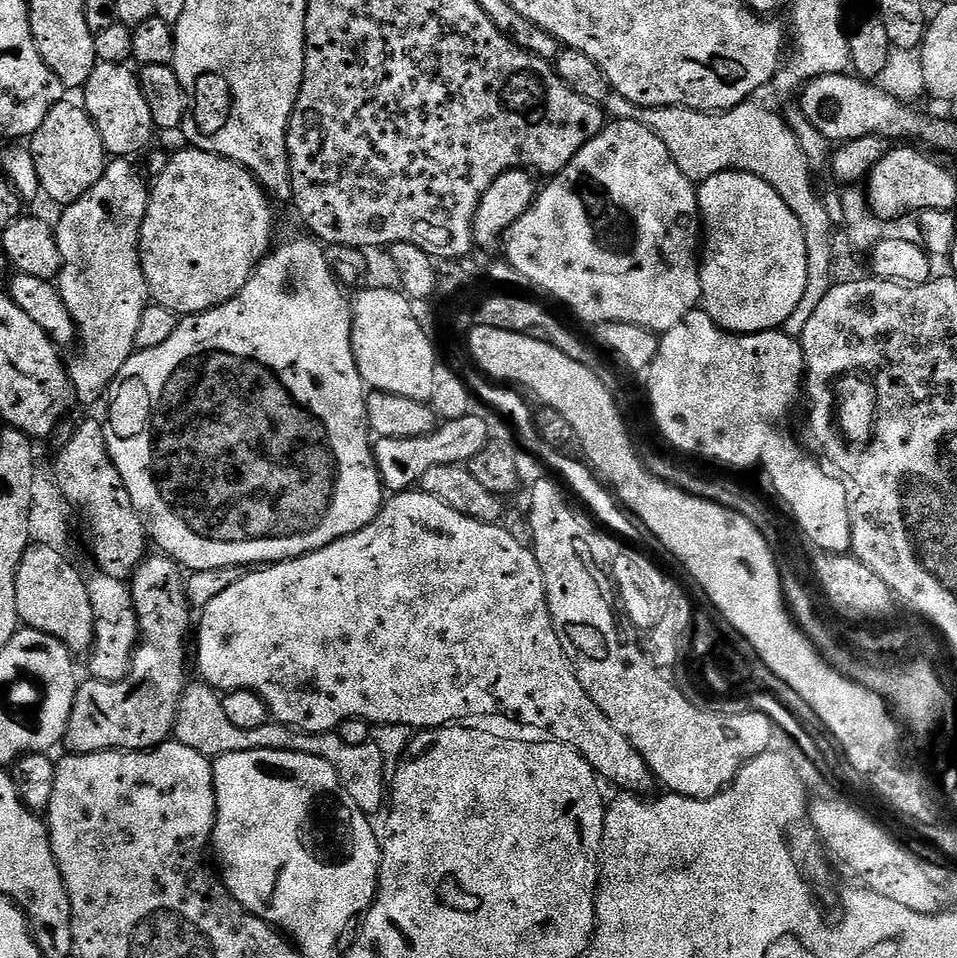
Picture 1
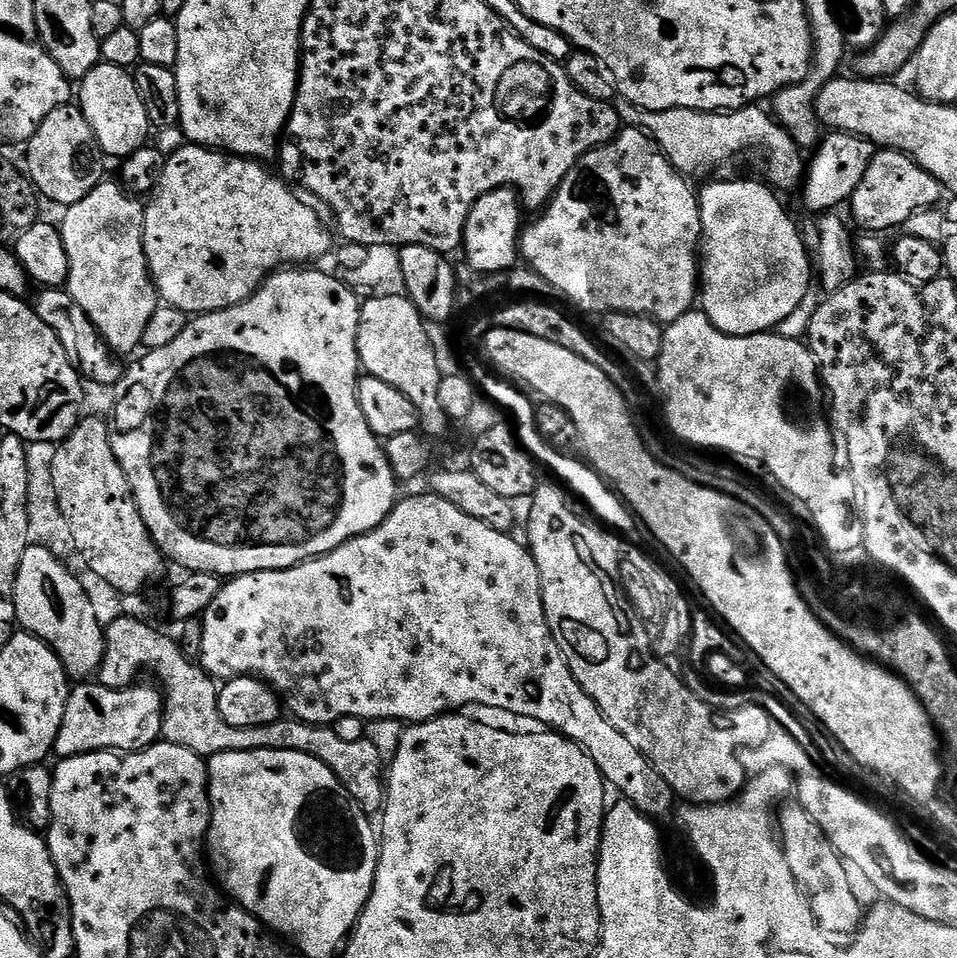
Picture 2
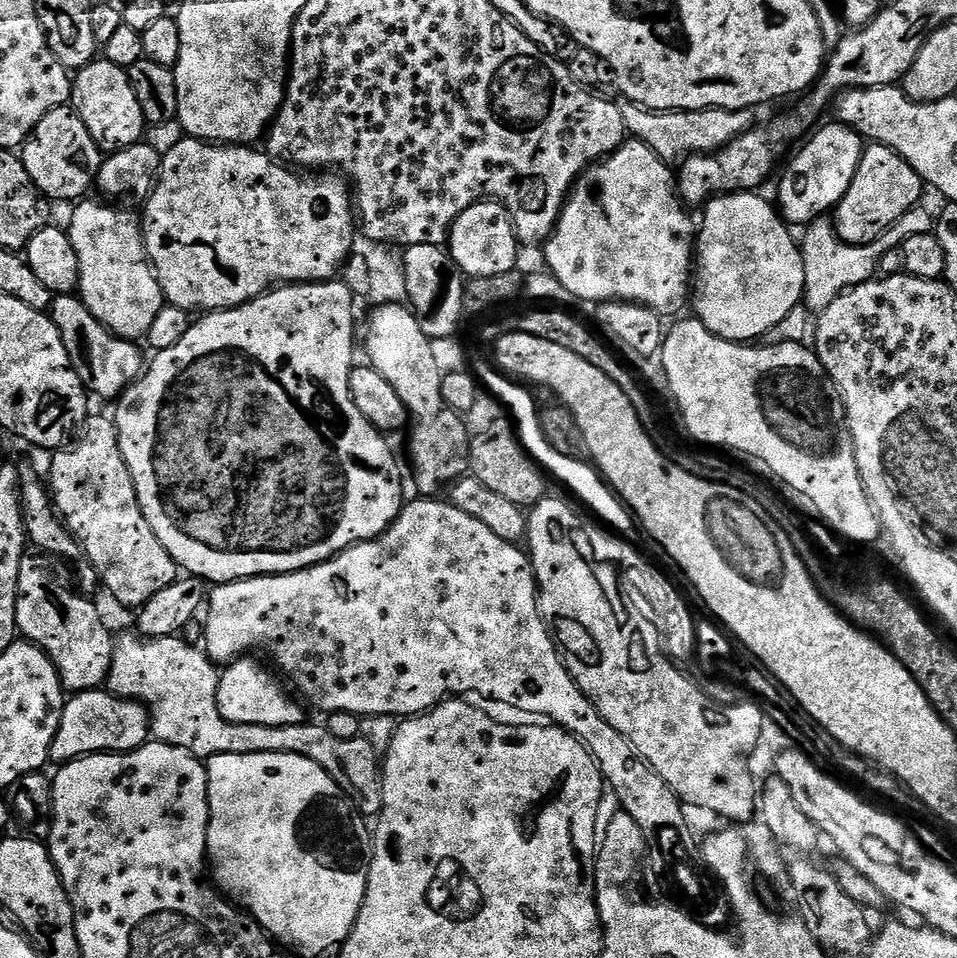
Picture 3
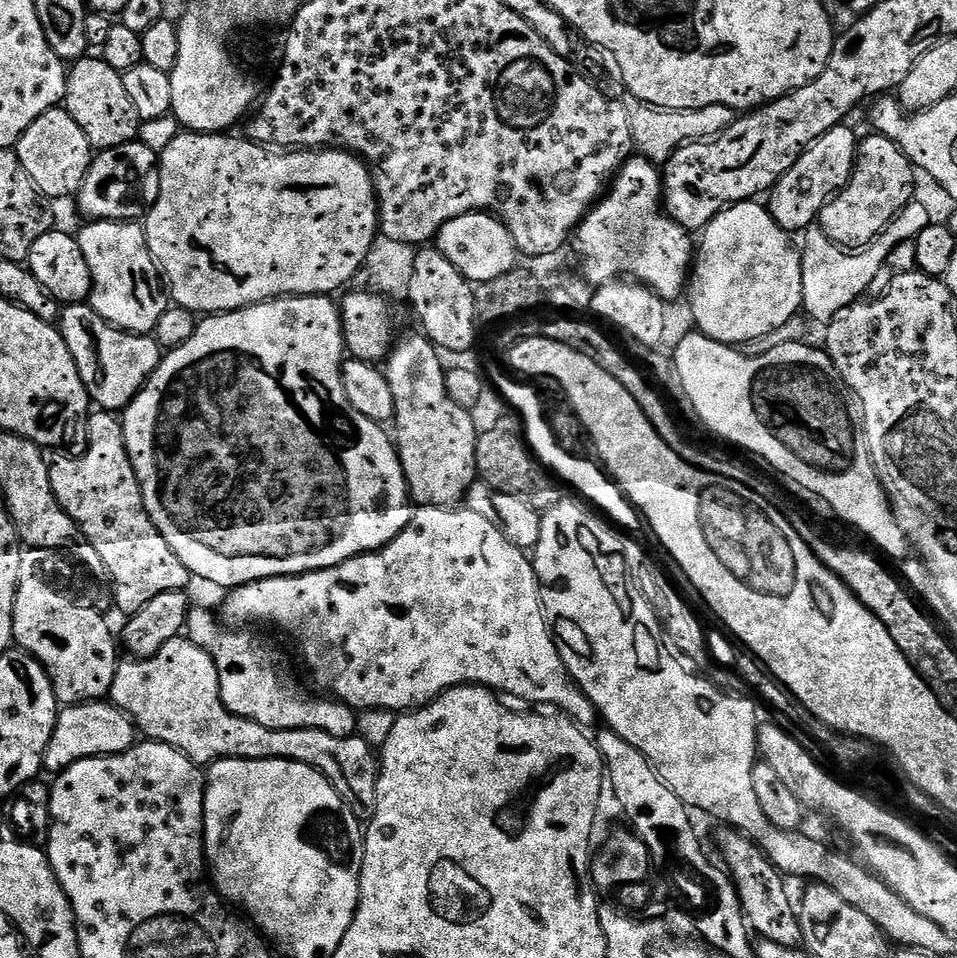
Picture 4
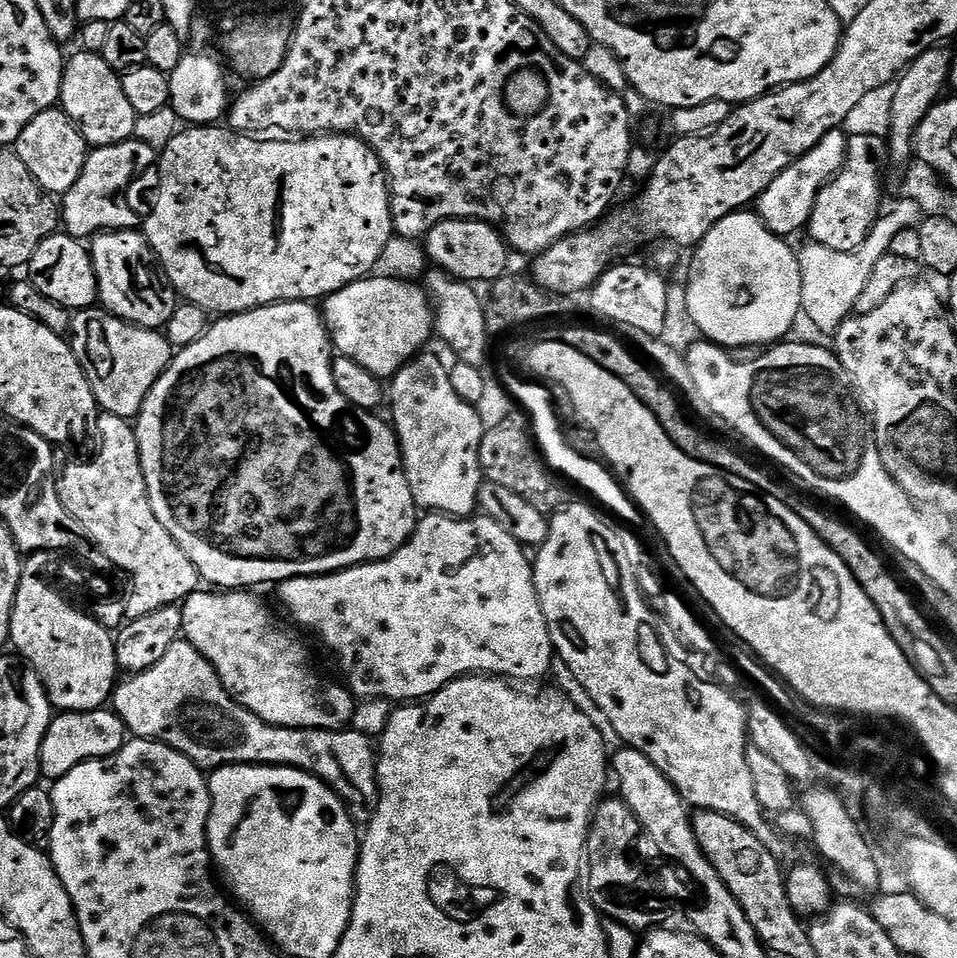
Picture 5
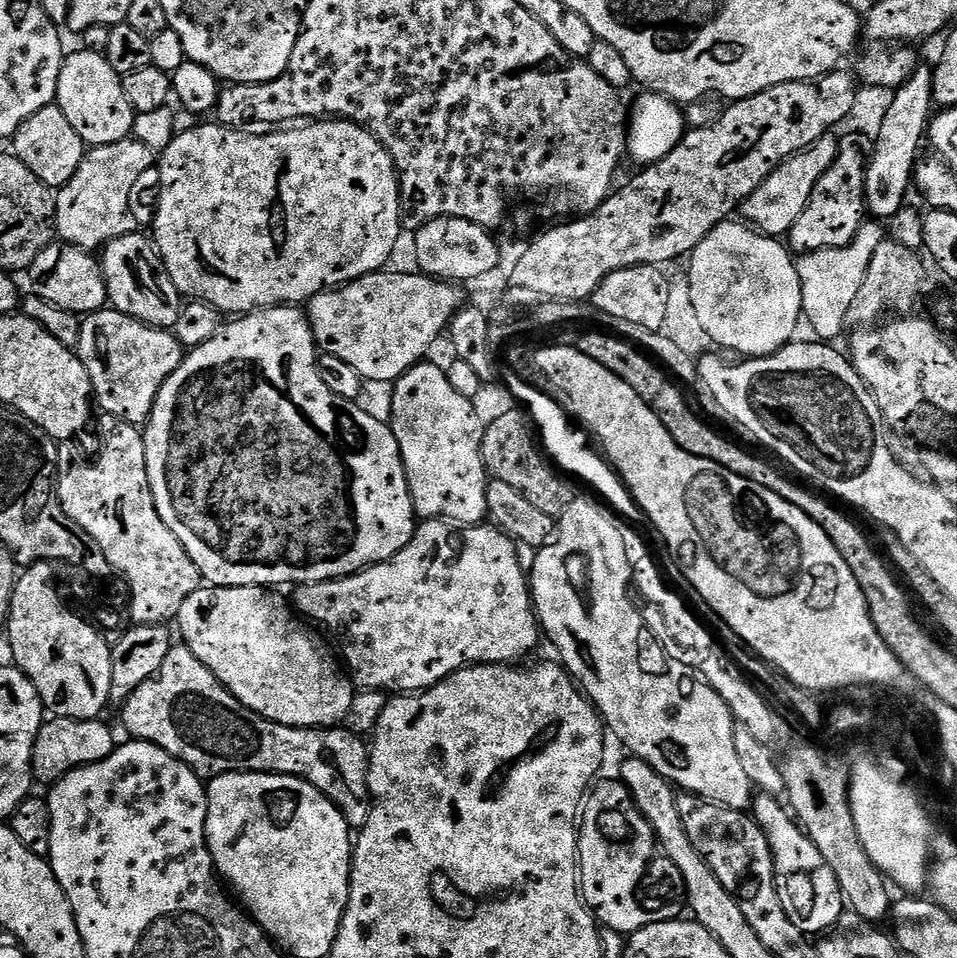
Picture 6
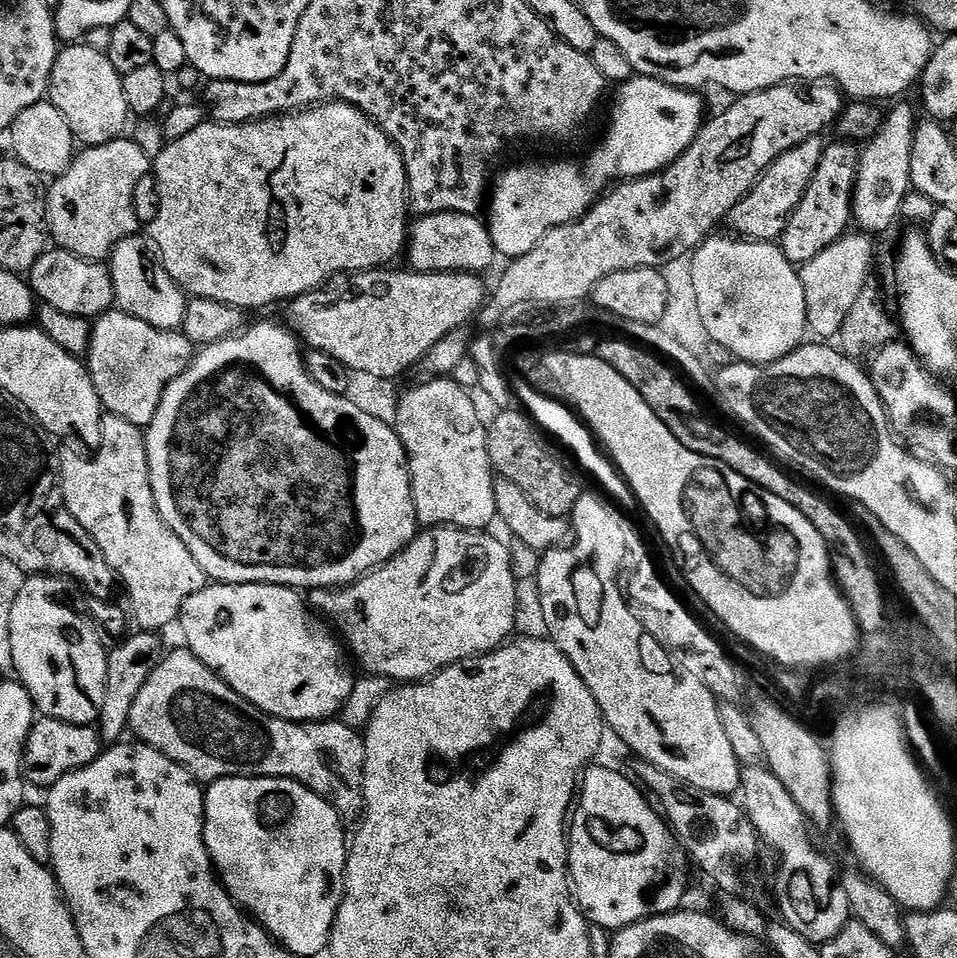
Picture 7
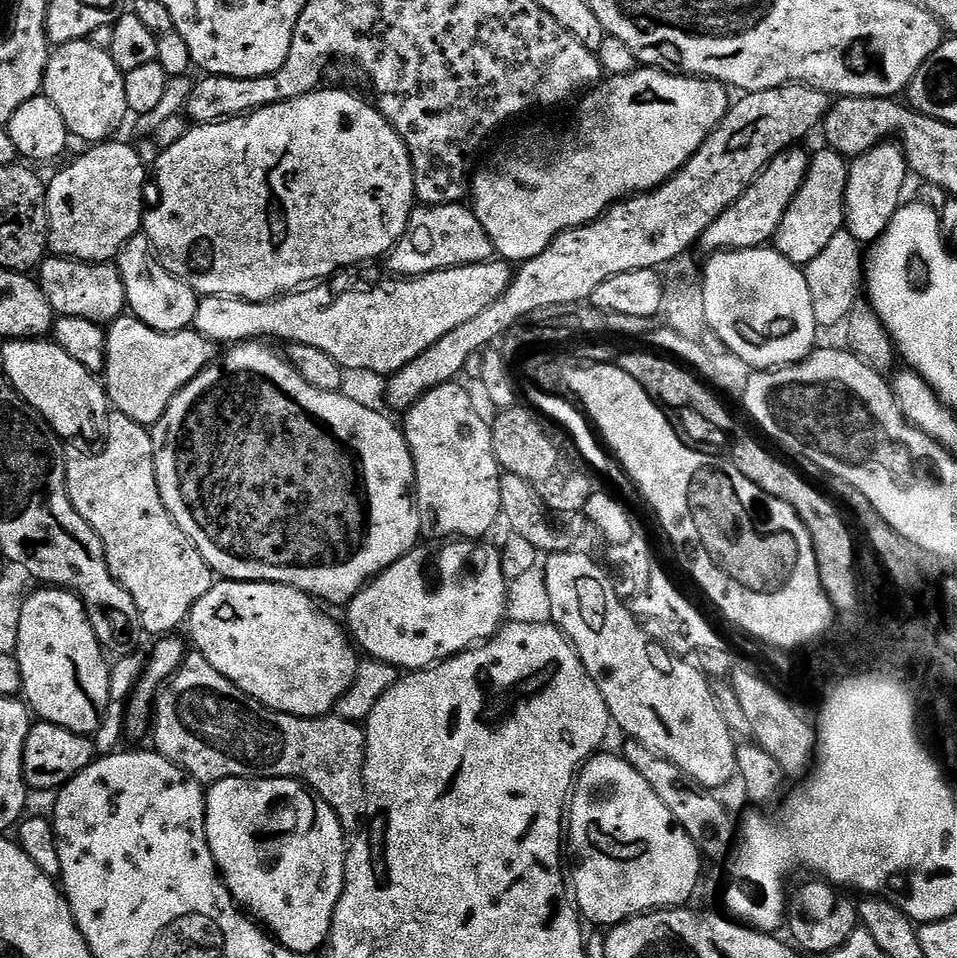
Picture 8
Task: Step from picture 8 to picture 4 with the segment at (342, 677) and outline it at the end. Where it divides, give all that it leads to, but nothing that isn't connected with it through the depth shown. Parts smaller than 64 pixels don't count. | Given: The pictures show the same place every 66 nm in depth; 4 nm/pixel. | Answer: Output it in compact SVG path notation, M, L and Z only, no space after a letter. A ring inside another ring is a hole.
M193 607L188 614L186 636L212 657L226 710L274 730L317 728L326 734L334 734L334 738L356 735L357 709L324 694L311 696L276 657L275 650L267 648L254 633L248 632L252 630L233 630L221 623L218 616L217 620L214 613Z

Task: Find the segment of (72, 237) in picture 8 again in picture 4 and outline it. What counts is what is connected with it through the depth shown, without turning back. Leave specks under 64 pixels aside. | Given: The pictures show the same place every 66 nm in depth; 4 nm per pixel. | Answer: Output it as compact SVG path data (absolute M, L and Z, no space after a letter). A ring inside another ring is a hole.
M139 139L132 140L122 146L114 146L97 151L92 158L92 165L82 182L78 193L80 212L89 221L93 220L127 220L135 221L136 191L140 183L148 176L148 171L155 169L158 164L158 154L140 143Z

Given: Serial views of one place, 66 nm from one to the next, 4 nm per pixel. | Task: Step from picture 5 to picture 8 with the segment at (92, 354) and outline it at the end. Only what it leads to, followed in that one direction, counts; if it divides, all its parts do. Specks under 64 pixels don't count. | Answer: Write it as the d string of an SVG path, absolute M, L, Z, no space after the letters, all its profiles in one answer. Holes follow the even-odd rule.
M131 314L119 316L107 325L106 331L102 383L109 405L145 426L155 426L178 390L185 388L201 370L209 368L218 356L217 344L195 330L159 332Z

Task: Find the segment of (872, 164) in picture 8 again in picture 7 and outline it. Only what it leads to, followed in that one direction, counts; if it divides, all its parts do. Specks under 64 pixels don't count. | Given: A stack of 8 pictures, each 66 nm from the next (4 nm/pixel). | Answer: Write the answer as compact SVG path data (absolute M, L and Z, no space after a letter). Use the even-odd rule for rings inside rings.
M897 103L892 113L883 117L879 131L871 140L863 145L860 154L860 165L856 175L856 189L852 195L852 215L859 231L865 234L877 234L884 232L900 216L900 211L904 208L904 199L912 188L912 147L916 137L916 126L918 115L908 104Z

